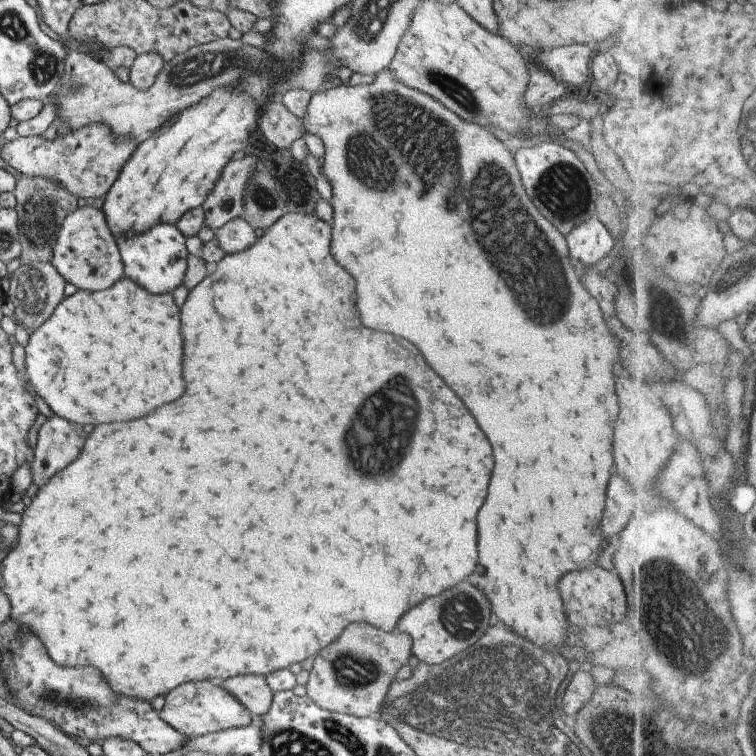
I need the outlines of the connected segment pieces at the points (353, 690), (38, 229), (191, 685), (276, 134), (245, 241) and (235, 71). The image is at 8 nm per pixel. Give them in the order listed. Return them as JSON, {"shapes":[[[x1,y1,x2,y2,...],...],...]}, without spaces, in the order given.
{"shapes":[[[350,624,338,640,324,648,309,670,307,695,320,708,340,714,368,717,382,710,386,693,402,666,412,655,413,640,397,628,389,633,370,624]],[[24,177,17,181,13,190,17,198,15,211,19,224,21,262,23,267,31,262,51,262,53,246,63,220,78,209,78,198,71,195,64,187,42,177]],[[213,680,187,682,177,686,165,696,164,706,158,713,164,722,188,738,247,727,254,720,251,712,233,694]],[[280,95,263,106,257,118,257,127,261,128,264,138,279,149,289,149,297,138,305,135,301,118,285,107]],[[242,216,233,218,224,226,217,228,215,238,226,255,250,248,257,239,256,232]],[[40,8,37,15,40,28,52,39,61,42,66,49,61,87,52,94,57,96,60,118,70,124,70,129,79,129,84,125,102,121,108,123,118,136,132,135,140,143,174,115,208,98,217,89,234,89,243,77,253,73,264,73,275,62,275,58,264,45,254,47,242,43,241,39,228,36,192,47,165,61,154,84,149,89,140,90,131,83,121,82,114,71,102,61,69,48,70,39,66,36,61,37,46,24]]]}

